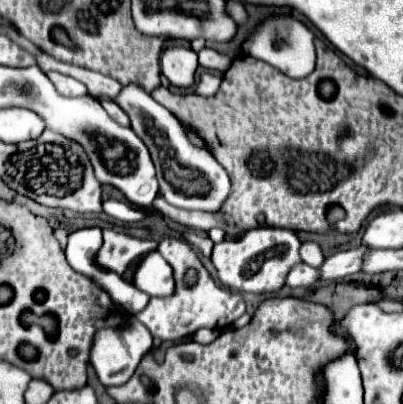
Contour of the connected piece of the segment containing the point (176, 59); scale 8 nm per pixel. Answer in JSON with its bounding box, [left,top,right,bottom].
[161,47,197,87]

